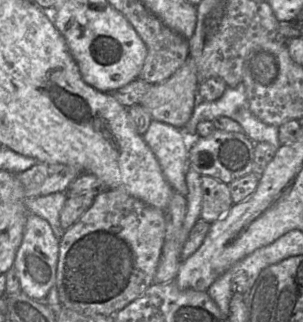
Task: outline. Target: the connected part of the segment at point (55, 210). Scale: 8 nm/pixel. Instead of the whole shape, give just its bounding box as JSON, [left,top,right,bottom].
[25,191,67,238]

